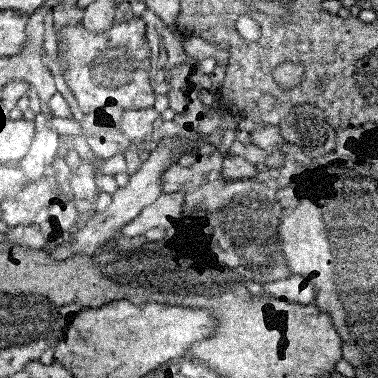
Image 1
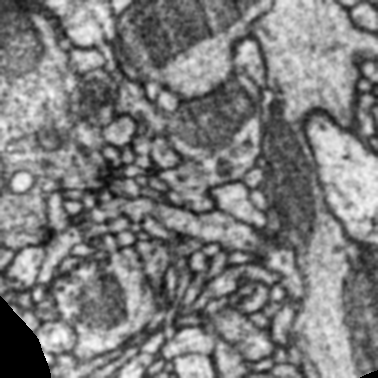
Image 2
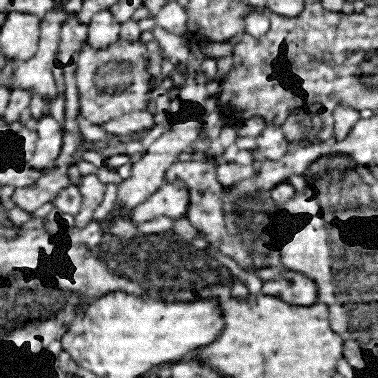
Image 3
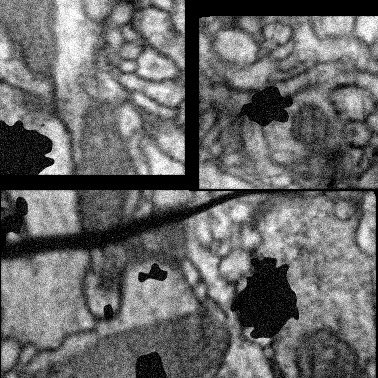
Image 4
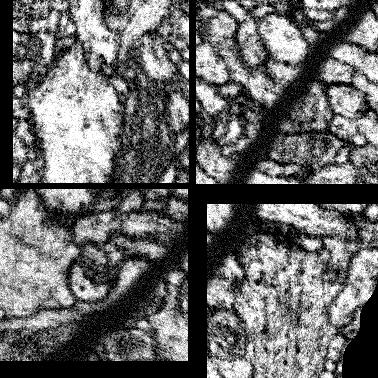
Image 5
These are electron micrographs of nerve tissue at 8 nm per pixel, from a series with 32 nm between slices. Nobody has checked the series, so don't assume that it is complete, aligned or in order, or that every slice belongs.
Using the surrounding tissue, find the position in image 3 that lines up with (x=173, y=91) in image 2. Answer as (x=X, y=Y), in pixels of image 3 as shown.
(x=291, y=202)

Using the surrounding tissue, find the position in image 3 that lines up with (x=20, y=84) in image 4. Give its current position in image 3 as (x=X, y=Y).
(x=67, y=325)

